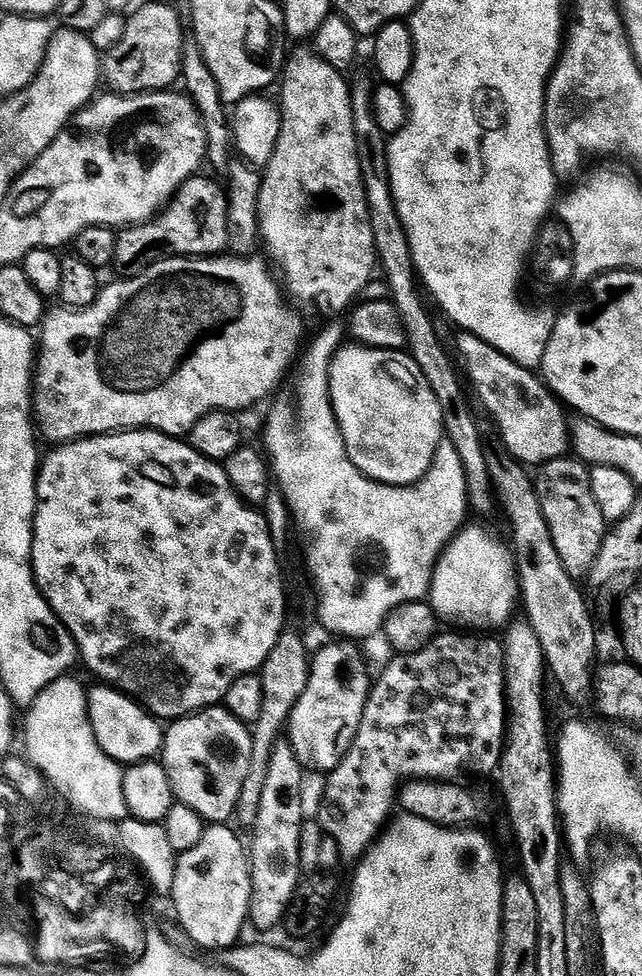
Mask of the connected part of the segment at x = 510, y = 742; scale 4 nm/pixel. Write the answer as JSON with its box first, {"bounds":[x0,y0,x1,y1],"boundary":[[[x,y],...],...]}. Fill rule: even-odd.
{"bounds":[502,622,565,866],"boundary":[[[527,622],[521,624],[513,623],[507,629],[508,637],[503,637],[502,643],[504,646],[504,661],[508,666],[508,738],[504,750],[502,775],[504,774],[504,798],[508,806],[508,816],[512,819],[512,826],[516,830],[516,842],[520,846],[520,856],[528,864],[551,864],[557,866],[565,856],[565,853],[560,850],[562,848],[562,817],[560,815],[560,805],[558,803],[558,764],[554,759],[554,736],[548,733],[548,708],[544,705],[544,683],[550,680],[550,671],[547,658],[544,656],[542,642],[539,641],[538,634],[532,629]]]}

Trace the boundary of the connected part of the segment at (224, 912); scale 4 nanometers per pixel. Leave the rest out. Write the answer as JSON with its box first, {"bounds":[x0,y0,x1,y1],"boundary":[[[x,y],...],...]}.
{"bounds":[170,824,252,949],"boundary":[[[223,824],[205,827],[202,842],[194,850],[179,853],[176,862],[170,904],[176,907],[180,924],[197,949],[230,947],[250,920],[252,865],[245,842],[230,829]]]}

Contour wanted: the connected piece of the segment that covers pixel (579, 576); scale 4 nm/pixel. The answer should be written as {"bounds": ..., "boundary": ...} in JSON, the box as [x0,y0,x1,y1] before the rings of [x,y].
{"bounds":[542,479,609,582],"boundary":[[[587,479],[552,480],[548,489],[542,492],[543,511],[546,526],[553,538],[553,544],[561,556],[566,570],[576,582],[593,575],[593,568],[603,550],[604,539],[609,531],[609,521],[605,520],[594,490]]]}

